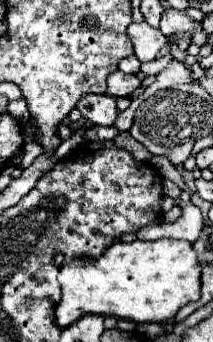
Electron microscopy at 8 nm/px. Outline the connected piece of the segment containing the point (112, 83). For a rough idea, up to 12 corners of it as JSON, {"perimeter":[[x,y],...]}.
{"perimeter":[[113,71],[107,77],[107,93],[129,97],[141,81],[135,75]]}

